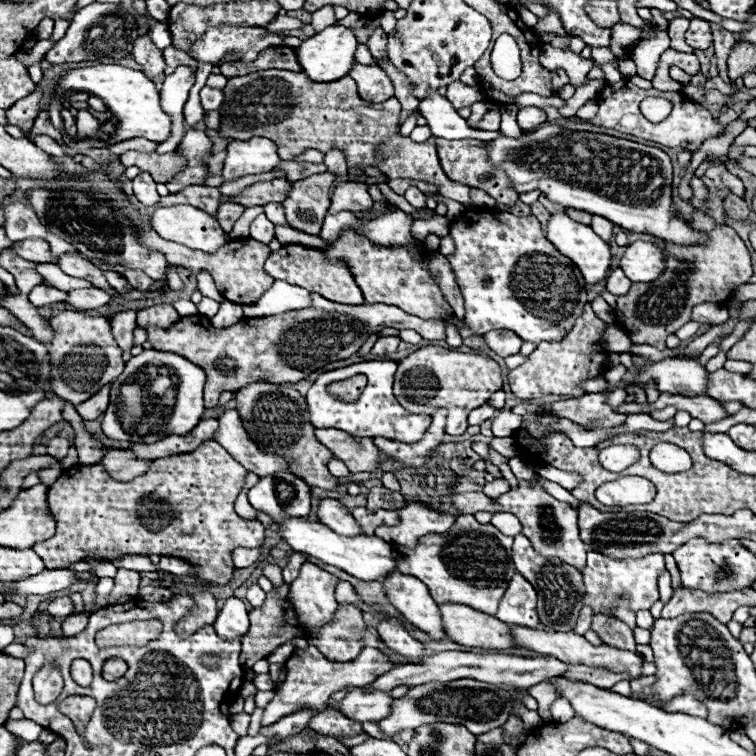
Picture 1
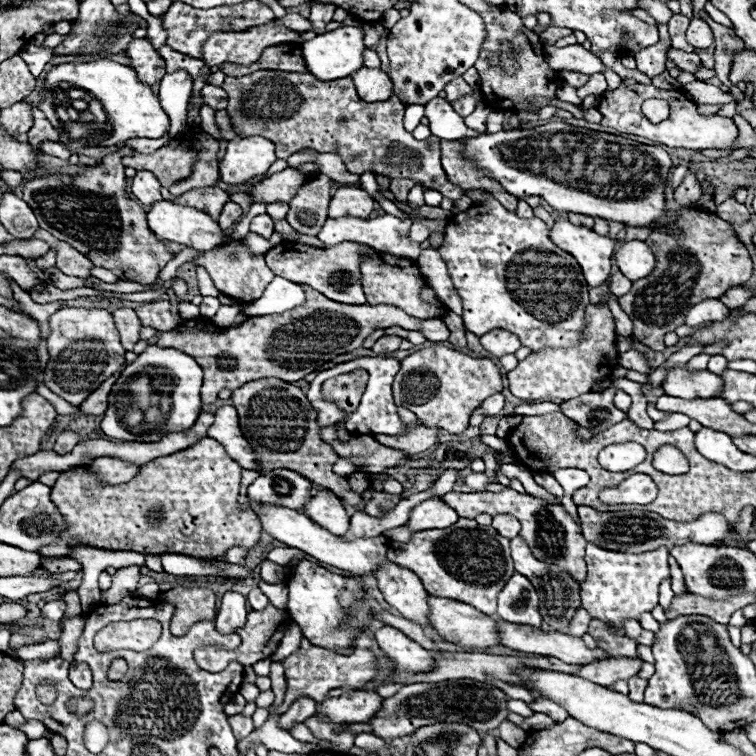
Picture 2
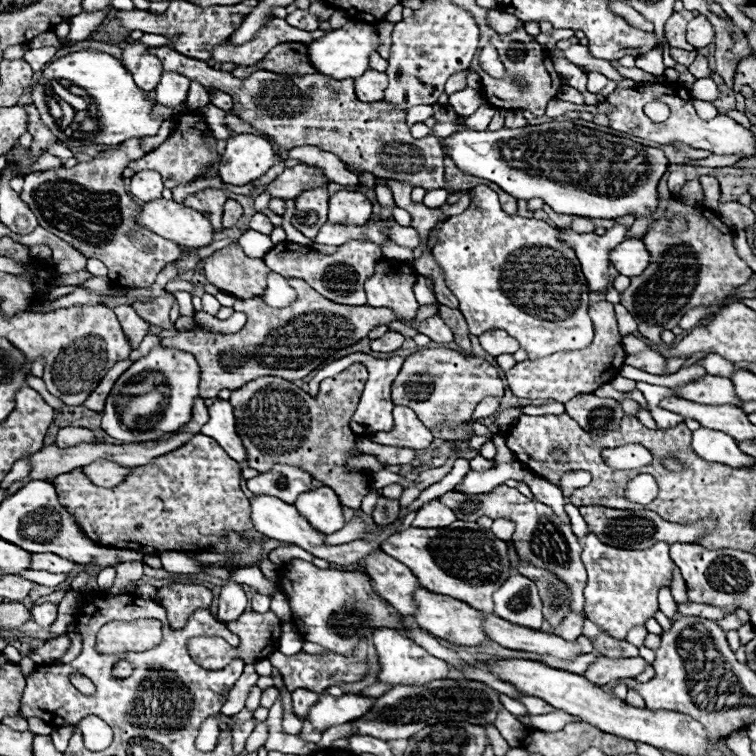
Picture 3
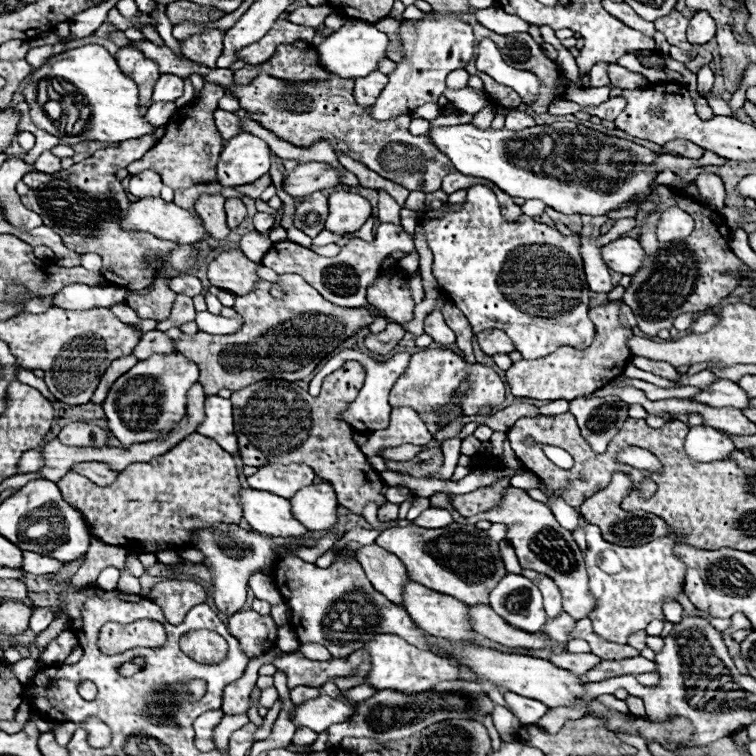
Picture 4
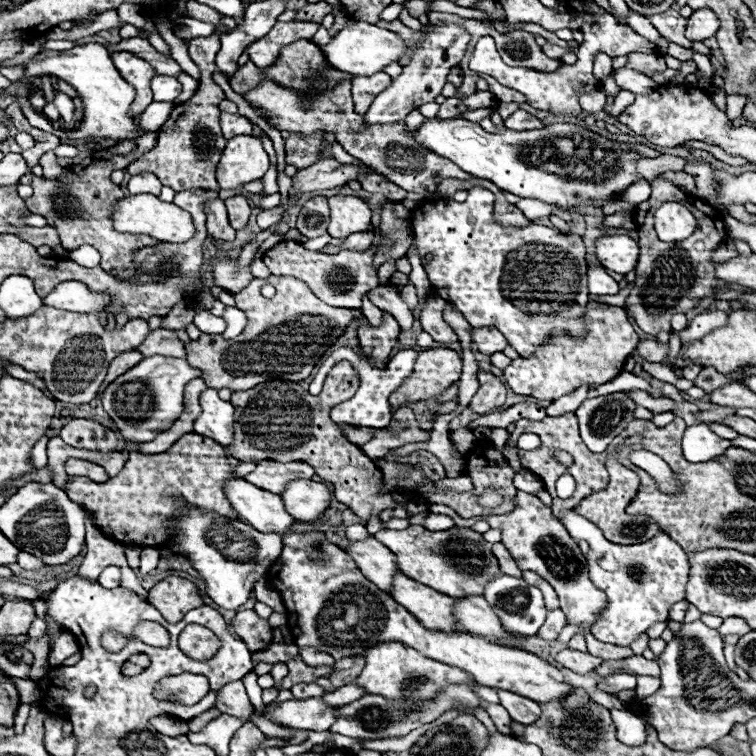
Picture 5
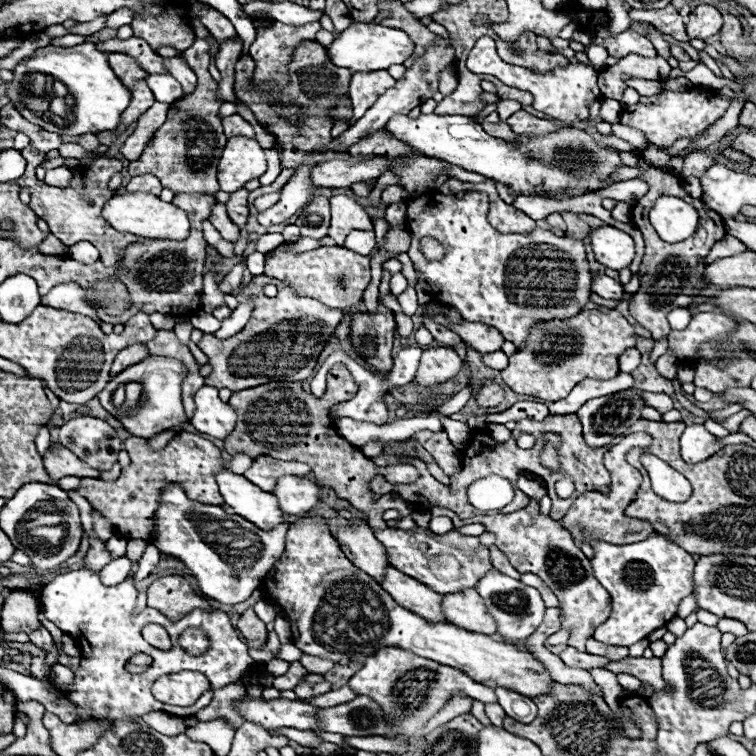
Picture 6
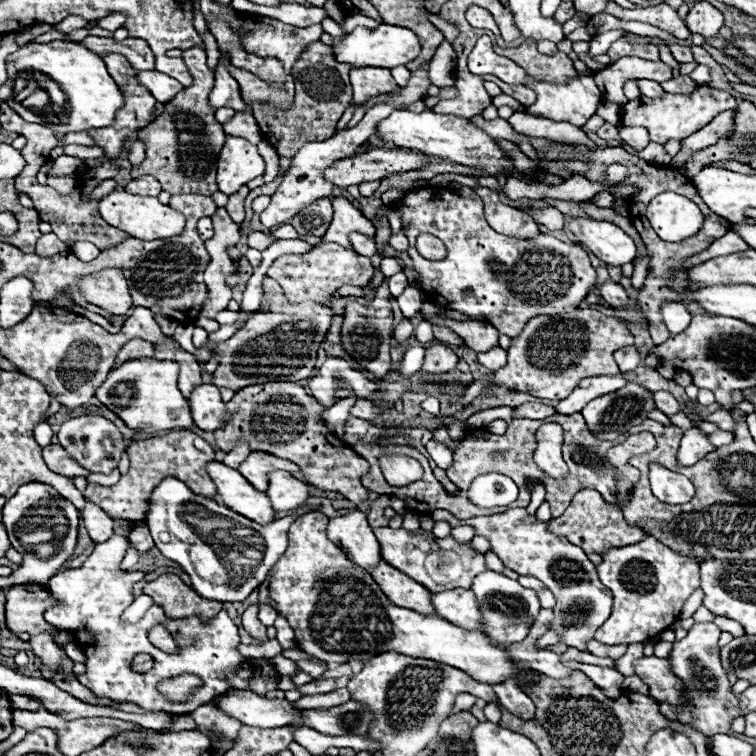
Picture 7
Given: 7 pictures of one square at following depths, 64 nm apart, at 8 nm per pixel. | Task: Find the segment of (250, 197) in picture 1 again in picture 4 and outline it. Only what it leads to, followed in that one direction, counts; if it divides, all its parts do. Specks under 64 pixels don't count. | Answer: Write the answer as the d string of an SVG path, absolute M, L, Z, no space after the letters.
M308 162L298 164L294 170L284 174L282 190L292 198L302 198L312 192L332 188L336 184L340 184L336 170L332 170L328 164L322 162Z

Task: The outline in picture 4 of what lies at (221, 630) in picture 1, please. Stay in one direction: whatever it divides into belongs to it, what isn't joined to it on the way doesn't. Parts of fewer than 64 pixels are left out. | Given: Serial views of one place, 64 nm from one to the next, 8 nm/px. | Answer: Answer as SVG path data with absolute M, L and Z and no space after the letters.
M218 526L206 528L196 534L196 542L192 544L196 550L206 554L206 566L214 576L214 602L222 614L236 614L246 604L246 588L248 576L252 572L262 572L272 564L272 556L276 554L276 546L268 536L260 536L258 532L248 532L236 526Z

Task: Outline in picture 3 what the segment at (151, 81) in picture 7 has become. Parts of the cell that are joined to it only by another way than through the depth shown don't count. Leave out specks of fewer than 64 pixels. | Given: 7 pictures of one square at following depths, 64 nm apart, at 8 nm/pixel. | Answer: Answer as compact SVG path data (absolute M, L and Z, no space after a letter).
M164 72L160 84L156 86L156 102L172 108L172 120L180 112L188 112L186 96L190 90L190 80L178 72Z

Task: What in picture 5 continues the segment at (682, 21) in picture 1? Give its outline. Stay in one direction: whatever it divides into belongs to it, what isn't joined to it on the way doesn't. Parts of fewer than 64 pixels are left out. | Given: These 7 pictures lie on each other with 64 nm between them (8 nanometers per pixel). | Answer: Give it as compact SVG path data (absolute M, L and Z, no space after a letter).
M666 10L662 14L654 14L650 16L650 22L654 24L654 28L668 40L674 42L678 46L684 48L692 48L692 42L684 36L684 28L686 28L686 18L680 16L678 10Z

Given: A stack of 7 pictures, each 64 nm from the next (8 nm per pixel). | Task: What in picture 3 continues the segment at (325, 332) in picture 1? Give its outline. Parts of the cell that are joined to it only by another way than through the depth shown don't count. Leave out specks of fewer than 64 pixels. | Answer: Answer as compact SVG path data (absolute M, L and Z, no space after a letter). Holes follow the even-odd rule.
M288 280L288 282L290 282L290 286L296 288L298 300L294 304L282 308L282 310L264 308L262 306L262 296L254 296L254 298L248 298L248 300L236 300L236 310L244 312L248 316L248 322L244 324L242 330L238 330L234 334L214 334L214 332L204 330L202 326L196 326L192 330L182 330L176 336L160 340L162 346L172 346L172 348L178 348L182 352L194 354L194 358L198 360L200 370L202 370L202 392L200 394L204 396L204 400L216 398L216 394L222 388L236 390L236 388L242 388L246 382L256 380L260 376L280 376L280 378L290 380L290 382L302 380L312 370L316 370L316 362L330 358L336 350L342 350L342 348L348 348L348 346L360 342L376 326L382 326L382 324L388 326L390 322L398 320L398 318L394 318L394 312L388 310L388 308L336 304L336 302L320 296L304 280ZM438 314L428 318L428 320L424 320L424 322L420 322L416 328L418 328L420 334L426 334L432 342L442 342L444 344L444 342L452 342L454 340L452 330L442 322L442 318Z

